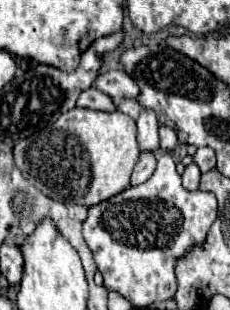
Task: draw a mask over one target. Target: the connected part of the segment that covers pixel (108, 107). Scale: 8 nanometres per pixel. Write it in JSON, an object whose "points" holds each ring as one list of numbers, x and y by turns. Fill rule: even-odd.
{"points":[[90,87,88,91,84,91,78,99,78,107,86,107,86,109,94,109,94,111,114,111,114,103,108,95,104,95,102,91,98,91,96,87]]}

